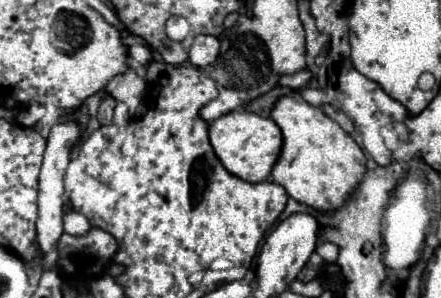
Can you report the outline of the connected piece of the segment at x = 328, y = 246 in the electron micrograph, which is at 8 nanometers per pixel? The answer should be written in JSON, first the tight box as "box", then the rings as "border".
{"box":[316,242,338,262],"border":[[[320,242],[320,246],[316,248],[316,254],[324,260],[324,262],[334,262],[338,258],[338,246],[332,242]]]}

